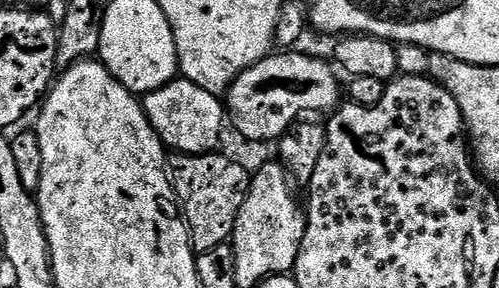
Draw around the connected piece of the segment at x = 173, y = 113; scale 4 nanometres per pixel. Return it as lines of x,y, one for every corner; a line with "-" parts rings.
177,79
166,83
166,87
158,87
158,91
143,94
142,104
160,141
173,154
210,153
217,148
226,123
226,105
217,94
202,91
202,87
194,83

